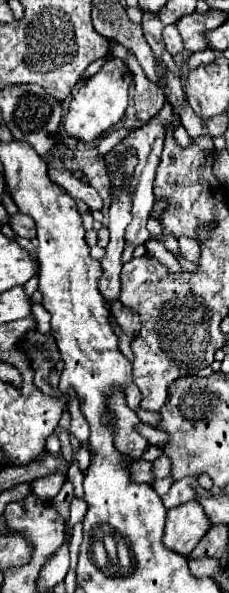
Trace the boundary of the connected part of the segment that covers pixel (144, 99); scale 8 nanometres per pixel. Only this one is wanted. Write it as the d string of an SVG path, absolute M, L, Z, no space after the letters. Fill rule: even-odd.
M129 54L125 62L135 76L135 110L137 110L137 116L141 120L153 118L163 108L165 94L159 86L155 86L153 82L147 80L145 72L141 70L141 66L133 54Z

